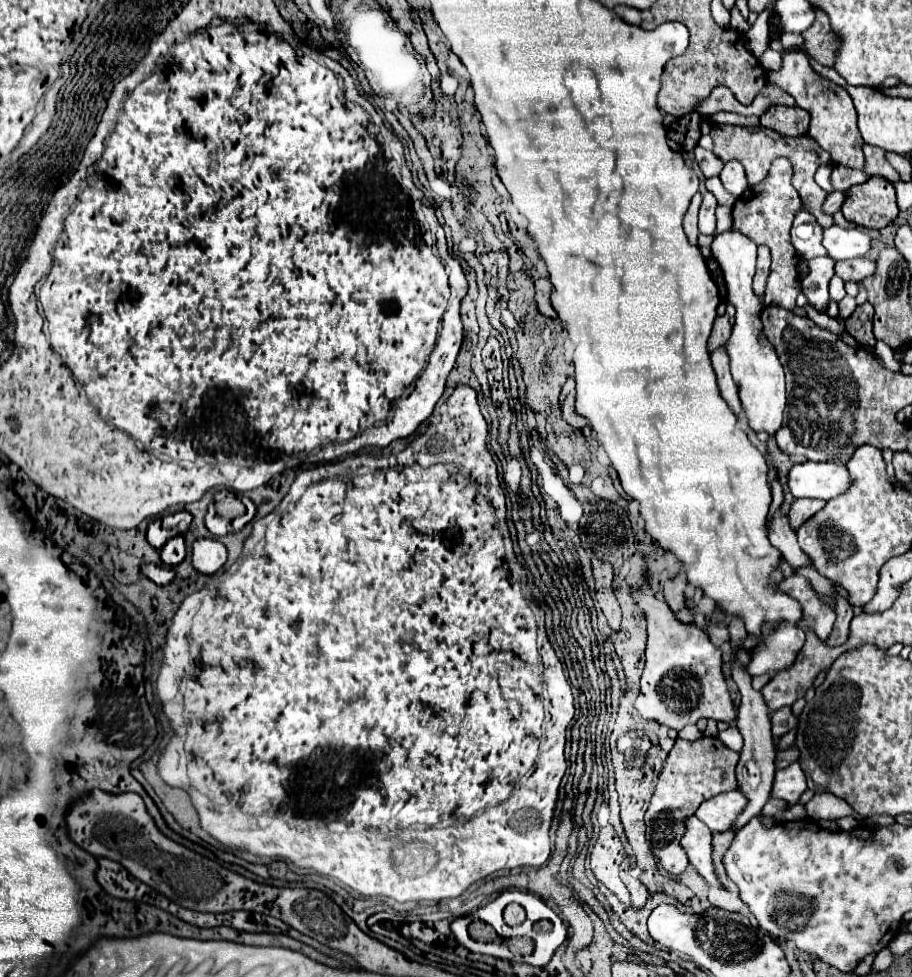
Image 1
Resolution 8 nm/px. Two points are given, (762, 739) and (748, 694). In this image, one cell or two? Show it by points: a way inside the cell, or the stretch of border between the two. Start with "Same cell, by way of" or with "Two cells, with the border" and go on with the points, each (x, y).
Same cell, by way of (756, 702)

